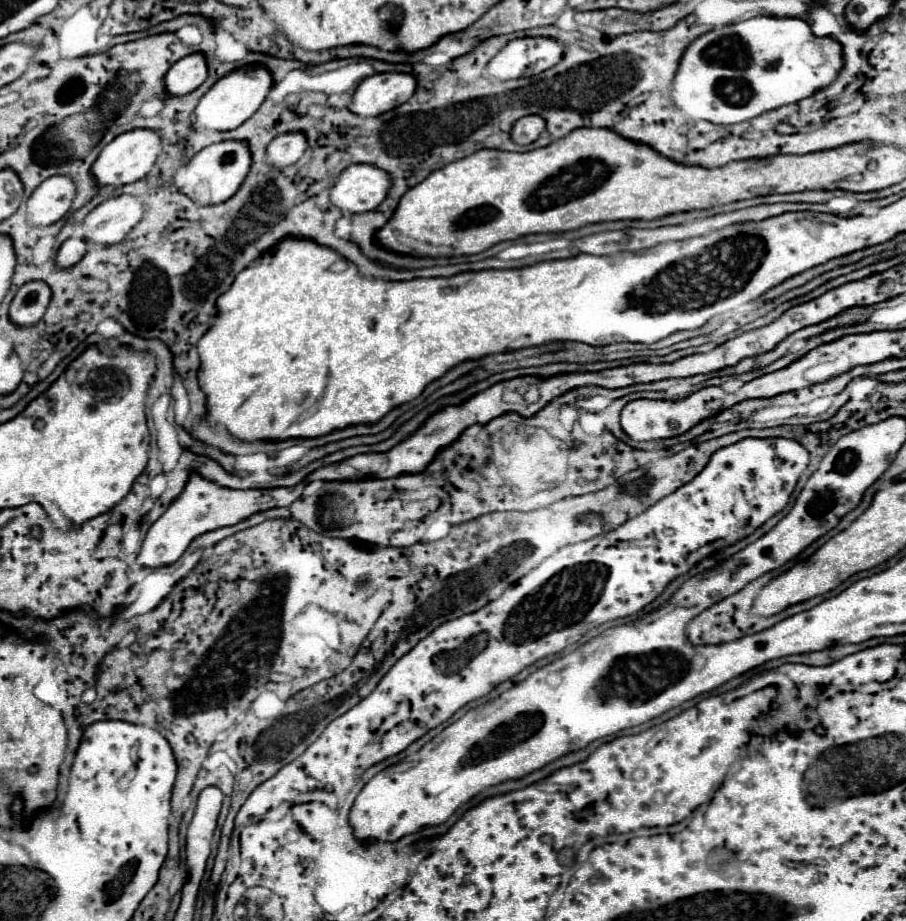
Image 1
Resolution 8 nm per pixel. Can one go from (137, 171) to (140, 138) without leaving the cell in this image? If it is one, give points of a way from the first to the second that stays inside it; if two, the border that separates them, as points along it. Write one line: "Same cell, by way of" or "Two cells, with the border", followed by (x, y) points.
Same cell, by way of (141, 155)

